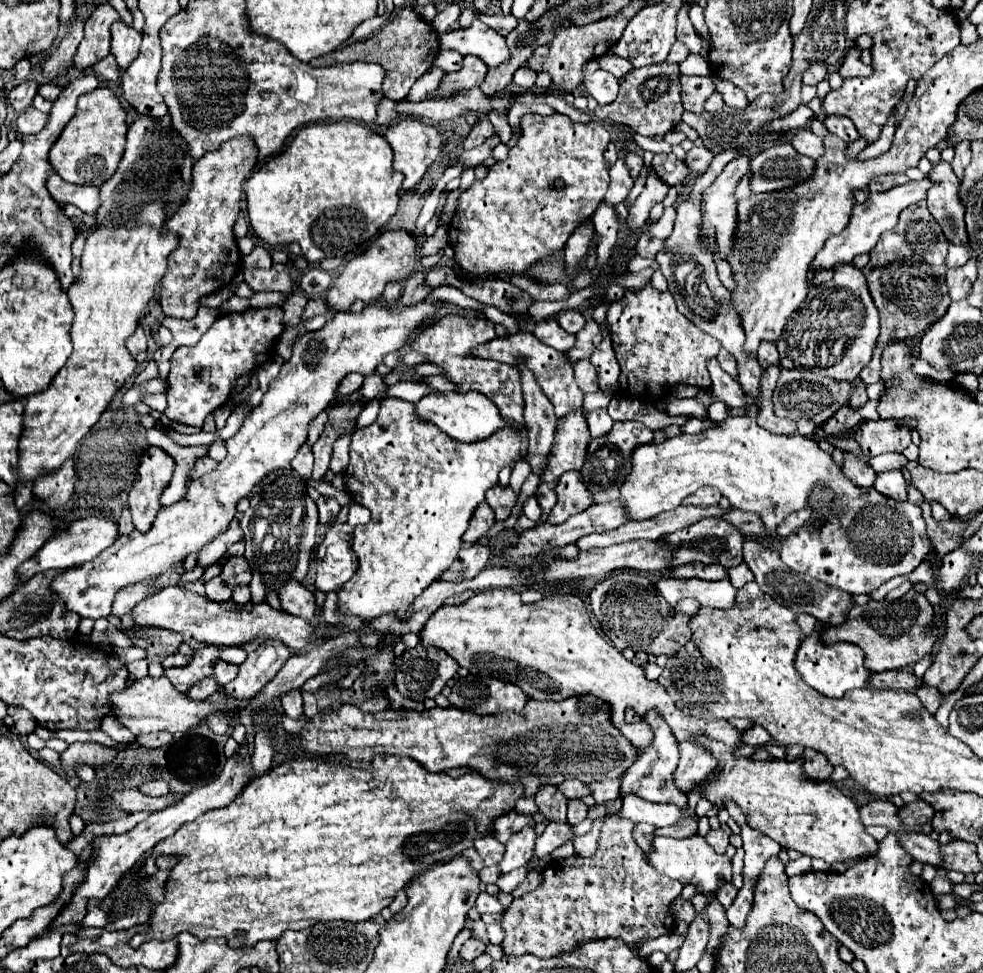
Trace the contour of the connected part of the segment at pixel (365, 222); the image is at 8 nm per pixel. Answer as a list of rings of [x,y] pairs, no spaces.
[[[331,121],[299,129],[285,153],[269,157],[247,181],[247,213],[255,235],[269,245],[299,243],[305,259],[311,263],[355,251],[397,213],[404,175],[393,171],[391,161],[393,153],[387,141],[361,123]]]

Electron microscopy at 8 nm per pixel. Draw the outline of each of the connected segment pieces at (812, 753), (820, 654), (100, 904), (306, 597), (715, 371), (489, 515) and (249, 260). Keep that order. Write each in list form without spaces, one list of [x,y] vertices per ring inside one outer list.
[[[805,749],[805,775],[815,779],[815,781],[829,781],[831,773],[833,773],[833,765],[827,761],[827,757],[823,753],[817,753],[815,749]]]
[[[815,631],[813,635],[805,637],[805,641],[801,643],[801,647],[797,651],[795,667],[803,675],[805,683],[811,685],[813,689],[817,689],[819,693],[823,693],[827,697],[843,697],[851,689],[867,687],[873,673],[863,665],[863,659],[865,659],[863,651],[857,645],[851,645],[851,643],[823,645],[819,639],[819,631]]]
[[[160,855],[157,858],[157,875],[153,877],[143,877],[139,875],[137,869],[131,869],[119,885],[101,901],[101,899],[91,899],[87,901],[87,927],[101,927],[107,931],[121,931],[121,929],[131,929],[135,925],[143,925],[151,919],[151,911],[155,905],[165,901],[165,881],[169,879],[169,871],[175,865],[175,857],[171,855]]]
[[[287,581],[285,585],[281,585],[277,589],[279,593],[279,601],[281,601],[281,609],[295,615],[295,617],[303,617],[303,619],[313,619],[315,615],[315,595],[305,589],[299,581]]]
[[[717,359],[707,361],[707,369],[709,369],[711,381],[713,381],[713,399],[723,401],[729,407],[743,405],[743,393],[739,389],[739,383],[719,367],[719,361]]]
[[[481,501],[481,505],[475,509],[471,521],[469,521],[469,529],[467,533],[463,535],[463,541],[467,543],[475,543],[479,537],[483,537],[489,527],[495,523],[493,519],[493,509],[487,505],[487,501]]]
[[[255,245],[255,249],[243,259],[243,265],[247,269],[251,269],[251,267],[269,269],[271,267],[271,253],[269,253],[269,249],[263,247],[263,245]]]

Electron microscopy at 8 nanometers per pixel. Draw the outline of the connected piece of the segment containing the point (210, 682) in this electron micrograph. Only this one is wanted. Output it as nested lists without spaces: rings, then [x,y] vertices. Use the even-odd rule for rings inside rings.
[[[207,677],[207,681],[199,681],[197,685],[193,685],[187,695],[189,697],[211,697],[217,689],[219,689],[217,681],[213,677]]]

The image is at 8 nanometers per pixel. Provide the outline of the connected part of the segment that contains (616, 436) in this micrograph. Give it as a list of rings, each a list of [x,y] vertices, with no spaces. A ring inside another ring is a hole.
[[[635,421],[615,423],[607,437],[599,437],[589,443],[587,449],[589,465],[583,465],[581,473],[583,477],[587,477],[587,487],[593,493],[593,503],[607,503],[619,499],[619,481],[623,481],[623,477],[627,477],[627,473],[631,471],[631,449],[635,449],[635,445],[645,443],[647,443],[647,427]]]

